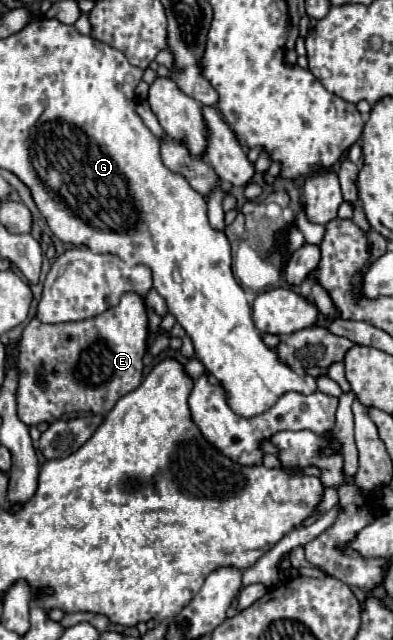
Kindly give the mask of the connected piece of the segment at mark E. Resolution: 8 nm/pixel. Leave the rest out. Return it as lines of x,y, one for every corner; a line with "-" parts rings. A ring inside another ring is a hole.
125,293
113,309
105,313
85,319
85,321
71,321
71,323
55,323
45,325
33,319
21,335
19,355
17,355
17,413
25,425
37,425
41,421
53,423
61,419
65,413
73,411
91,411
97,415
107,415
113,405
127,395
129,391
137,389
143,379
143,355
147,351
147,313
145,303
137,293

